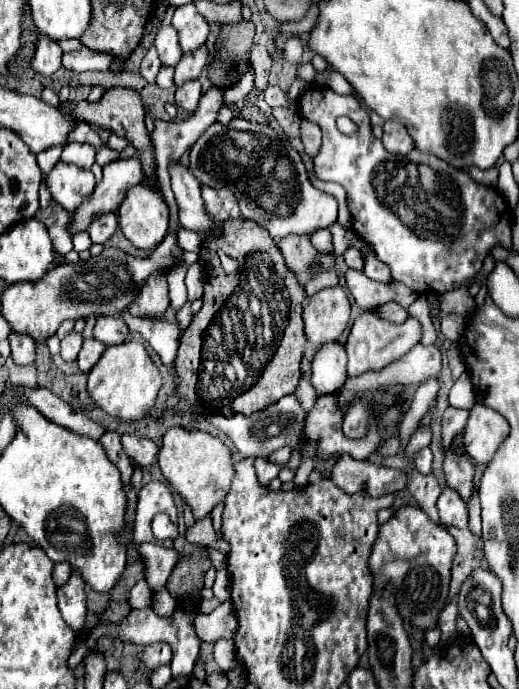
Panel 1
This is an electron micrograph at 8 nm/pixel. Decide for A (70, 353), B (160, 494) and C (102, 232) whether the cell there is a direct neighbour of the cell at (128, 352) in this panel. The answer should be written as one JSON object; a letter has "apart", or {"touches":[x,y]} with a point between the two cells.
{"A":"apart","B":"apart","C":"apart"}

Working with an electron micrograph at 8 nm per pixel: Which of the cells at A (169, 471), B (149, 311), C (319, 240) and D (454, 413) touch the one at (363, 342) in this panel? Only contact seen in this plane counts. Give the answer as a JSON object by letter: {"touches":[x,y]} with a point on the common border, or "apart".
{"A":"apart","B":"apart","C":"apart","D":"apart"}

